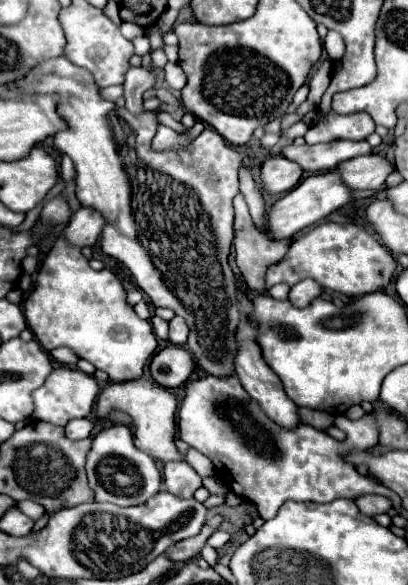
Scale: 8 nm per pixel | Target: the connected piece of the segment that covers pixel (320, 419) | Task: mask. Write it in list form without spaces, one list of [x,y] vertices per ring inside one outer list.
[[[303,408],[301,410],[301,422],[317,428],[317,430],[327,430],[329,426],[333,426],[333,416],[327,412],[317,412],[317,410],[309,410]]]

